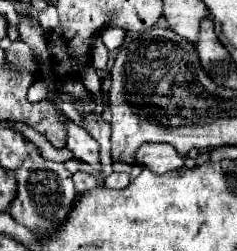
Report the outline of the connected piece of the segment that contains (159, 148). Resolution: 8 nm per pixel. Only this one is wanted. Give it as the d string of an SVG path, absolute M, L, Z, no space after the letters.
M148 143L142 149L138 149L136 163L142 163L148 169L154 169L156 173L164 173L176 167L182 167L186 161L184 155L176 151L170 143Z

